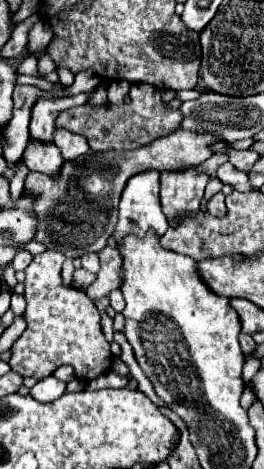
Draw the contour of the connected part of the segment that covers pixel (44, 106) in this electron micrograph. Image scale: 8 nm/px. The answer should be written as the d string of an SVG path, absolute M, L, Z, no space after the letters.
M77 94L71 98L39 98L37 104L33 106L33 114L31 114L31 136L39 138L43 142L51 142L53 140L53 130L55 130L55 118L67 110L67 108L75 108L75 106L83 106L87 102L89 94Z

